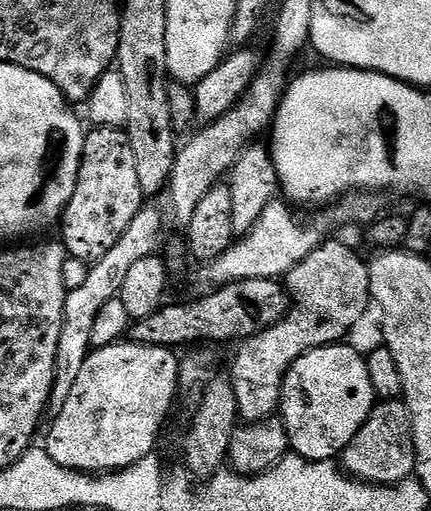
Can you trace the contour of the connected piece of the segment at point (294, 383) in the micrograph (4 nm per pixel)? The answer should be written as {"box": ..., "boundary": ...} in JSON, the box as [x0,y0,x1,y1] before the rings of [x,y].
{"box":[281,343,377,461],"boundary":[[[347,343],[326,345],[314,349],[312,353],[301,355],[297,363],[287,373],[283,380],[283,399],[281,402],[281,420],[288,431],[290,448],[296,454],[310,461],[330,461],[338,458],[345,447],[361,431],[365,419],[369,419],[375,410],[377,398],[373,391],[373,383],[369,380],[369,367],[366,356],[355,349],[350,349]]]}

